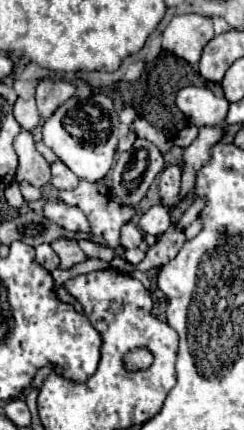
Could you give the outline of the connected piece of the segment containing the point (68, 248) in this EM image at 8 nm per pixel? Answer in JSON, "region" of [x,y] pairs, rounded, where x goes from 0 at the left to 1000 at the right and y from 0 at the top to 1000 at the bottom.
{"region":[[[250,553],[250,558],[225,558],[217,567],[217,581],[234,586],[234,595],[242,595],[242,623],[250,628],[283,628],[283,623],[299,623],[307,614],[332,614],[332,609],[348,609],[357,605],[357,595],[348,595],[348,586],[324,577],[324,567],[316,563],[299,563],[299,558],[275,558],[275,553]]]}

